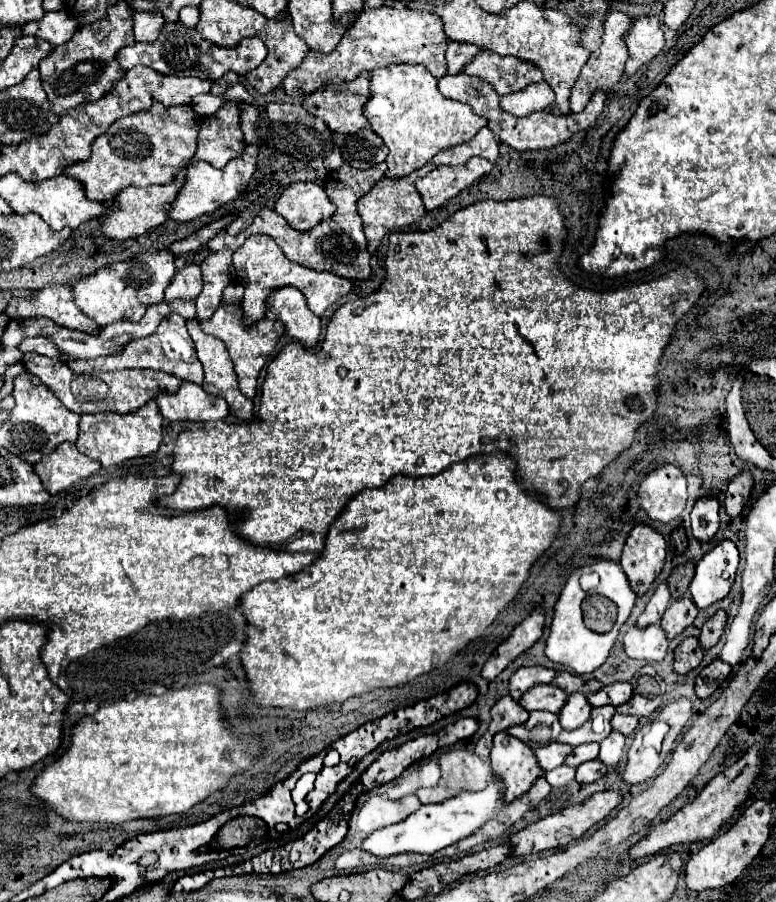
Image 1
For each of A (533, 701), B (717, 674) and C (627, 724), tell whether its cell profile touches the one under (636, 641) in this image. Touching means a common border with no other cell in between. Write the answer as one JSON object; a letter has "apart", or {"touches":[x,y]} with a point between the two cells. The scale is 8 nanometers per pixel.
{"A":"apart","B":"apart","C":"apart"}

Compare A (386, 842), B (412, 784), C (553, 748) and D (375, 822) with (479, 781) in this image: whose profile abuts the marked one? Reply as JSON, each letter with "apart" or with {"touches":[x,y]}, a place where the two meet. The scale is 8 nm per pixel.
{"A":{"touches":[456,794]},"B":{"touches":[436,782]},"C":"apart","D":{"touches":[418,798]}}

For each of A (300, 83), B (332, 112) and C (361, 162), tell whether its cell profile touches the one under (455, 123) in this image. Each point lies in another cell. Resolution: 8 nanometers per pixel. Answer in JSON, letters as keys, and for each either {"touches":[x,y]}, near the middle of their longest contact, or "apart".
{"A":{"touches":[407,63]},"B":{"touches":[368,100]},"C":{"touches":[382,141]}}

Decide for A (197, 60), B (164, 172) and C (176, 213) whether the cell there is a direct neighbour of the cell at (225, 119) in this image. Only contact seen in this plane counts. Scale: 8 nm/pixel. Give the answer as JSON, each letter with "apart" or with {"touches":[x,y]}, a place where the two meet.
{"A":"apart","B":{"touches":[197,139]},"C":{"touches":[218,167]}}

